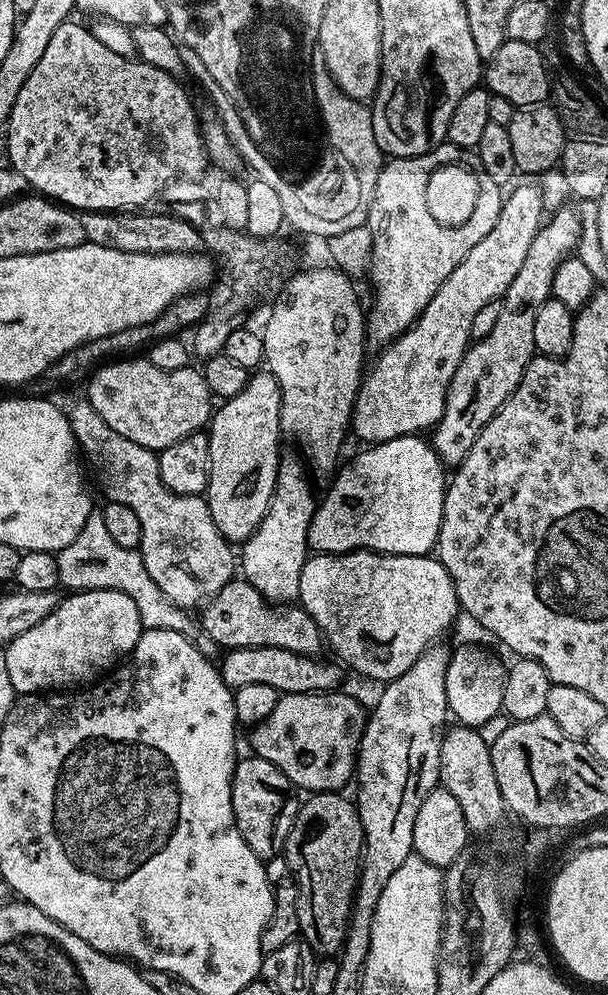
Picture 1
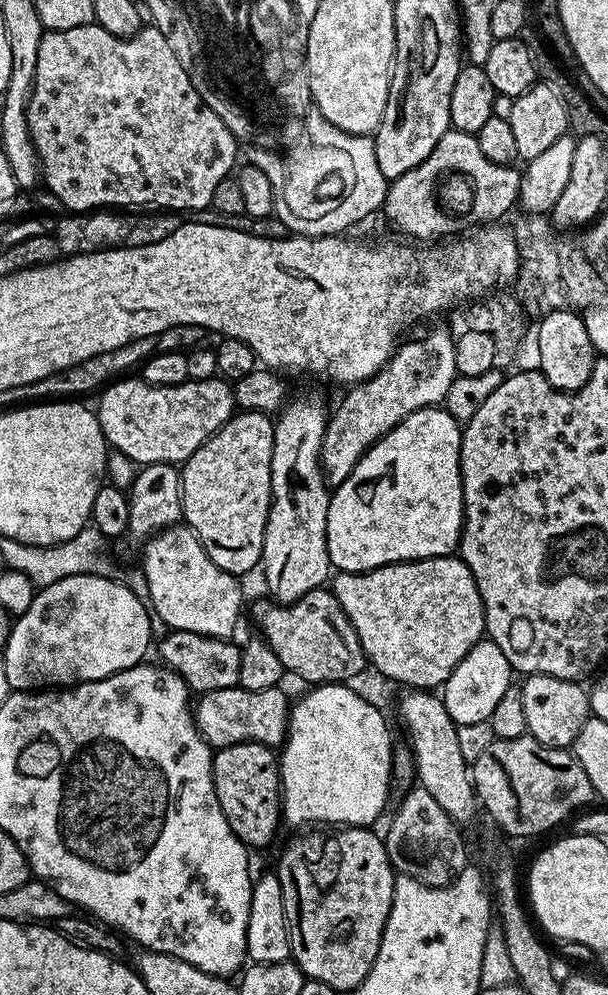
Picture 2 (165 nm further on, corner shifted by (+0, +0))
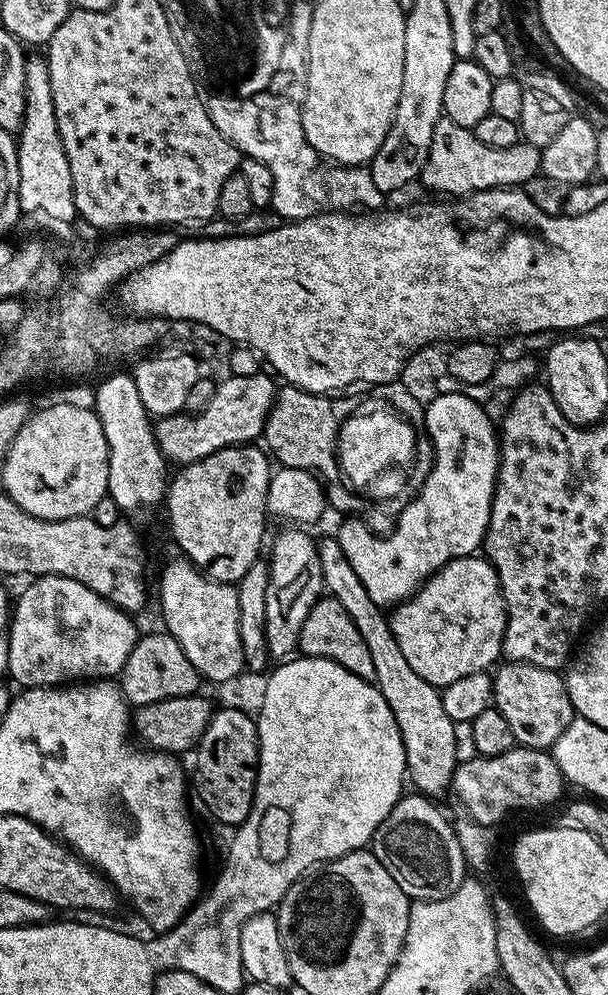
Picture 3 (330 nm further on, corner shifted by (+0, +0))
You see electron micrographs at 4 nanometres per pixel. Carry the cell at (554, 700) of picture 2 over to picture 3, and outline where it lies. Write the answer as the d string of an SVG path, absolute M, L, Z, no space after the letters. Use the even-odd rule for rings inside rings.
M504 662L495 669L491 679L491 703L502 714L502 718L506 718L506 723L510 725L510 730L514 730L517 745L548 750L551 749L554 742L558 742L558 738L562 738L562 730L566 730L566 726L570 726L570 722L574 719L574 713L570 702L570 694L568 693L568 685L565 677L559 671L534 666L533 664Z

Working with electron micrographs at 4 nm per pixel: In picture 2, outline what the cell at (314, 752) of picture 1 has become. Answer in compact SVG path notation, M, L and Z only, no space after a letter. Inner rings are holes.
M237 686L203 693L194 704L196 729L213 750L247 740L252 740L255 744L265 744L273 750L279 749L288 735L290 715L290 699L288 700L282 689L283 687L277 686L255 692Z

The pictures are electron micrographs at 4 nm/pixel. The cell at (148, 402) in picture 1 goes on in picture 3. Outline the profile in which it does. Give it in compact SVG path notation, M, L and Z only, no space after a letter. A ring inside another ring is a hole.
M264 370L249 376L229 375L227 379L217 383L214 398L200 412L161 416L155 421L156 442L165 460L176 466L193 464L223 448L250 444L263 437L264 423L278 391L277 381Z

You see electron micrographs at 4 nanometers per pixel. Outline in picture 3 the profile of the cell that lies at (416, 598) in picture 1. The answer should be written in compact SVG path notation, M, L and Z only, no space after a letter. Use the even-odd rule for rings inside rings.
M473 554L452 560L429 576L415 594L391 609L390 623L394 638L398 638L398 647L414 674L443 690L467 676L487 673L501 659L507 617L494 566L483 555Z

